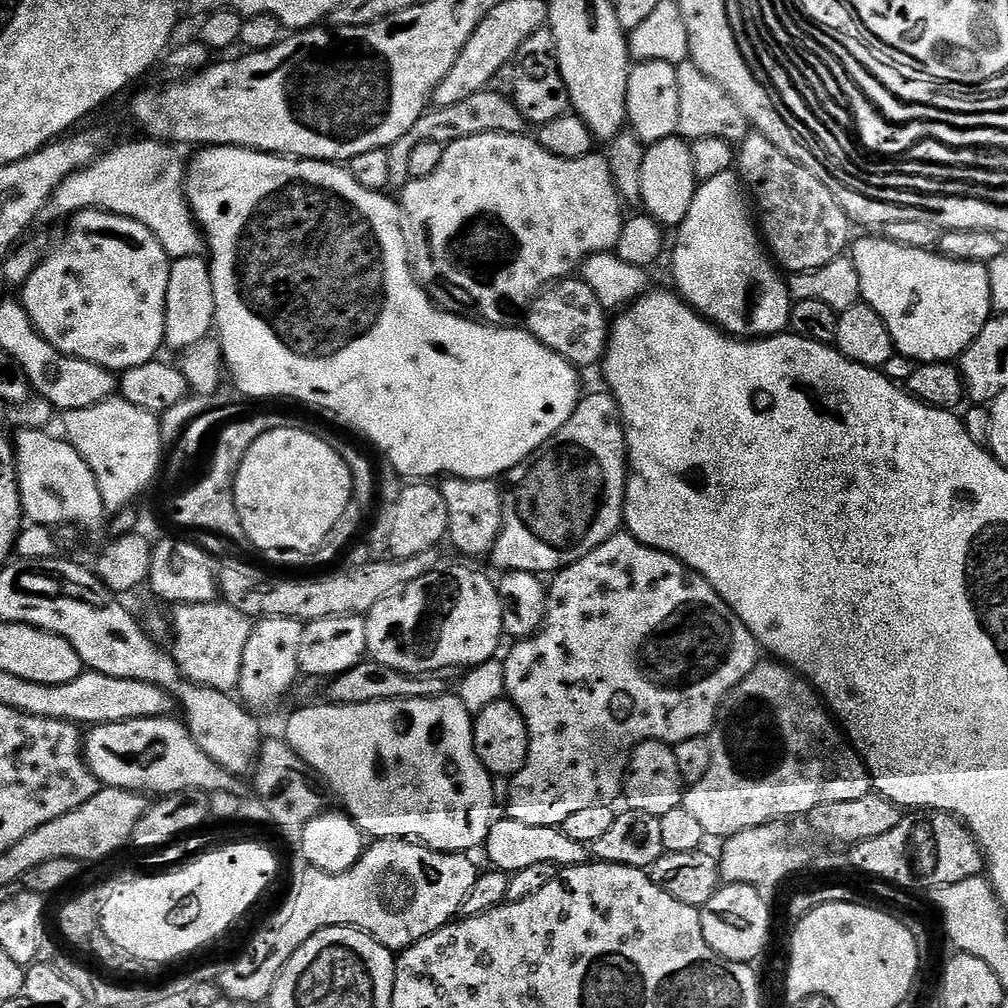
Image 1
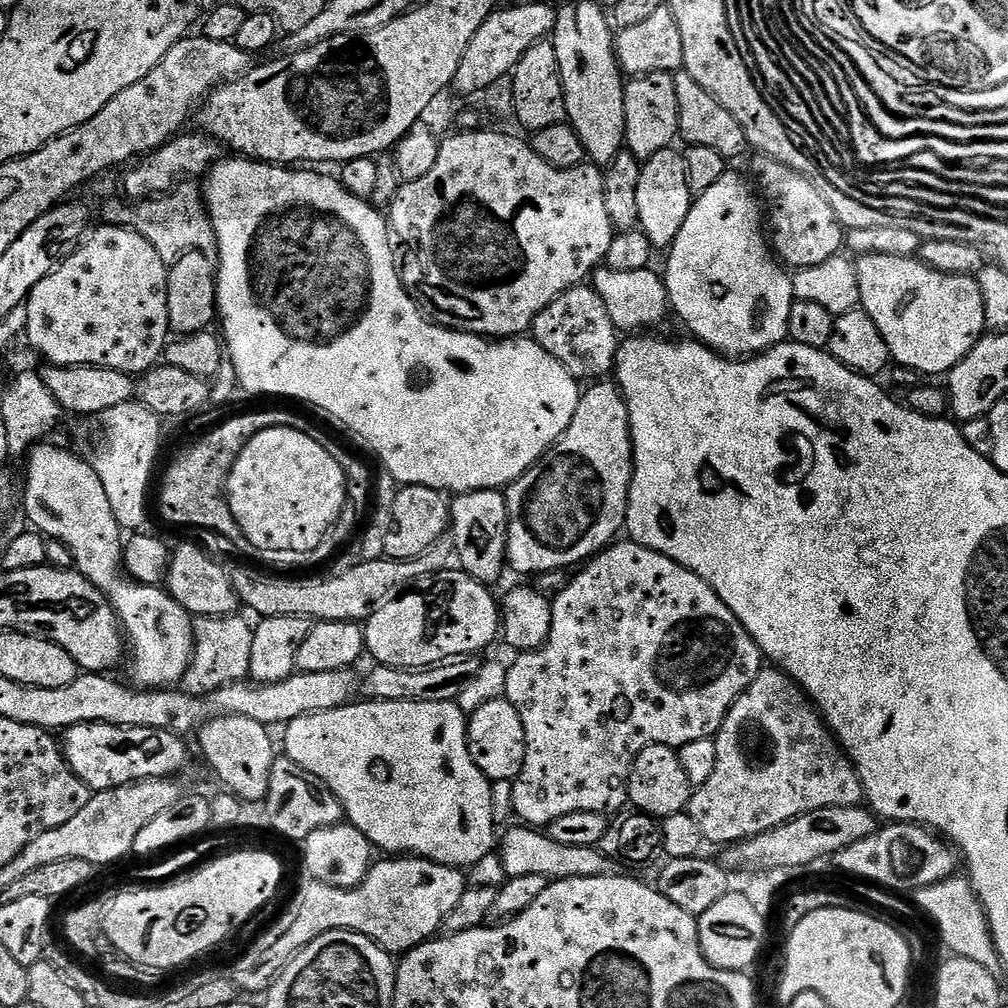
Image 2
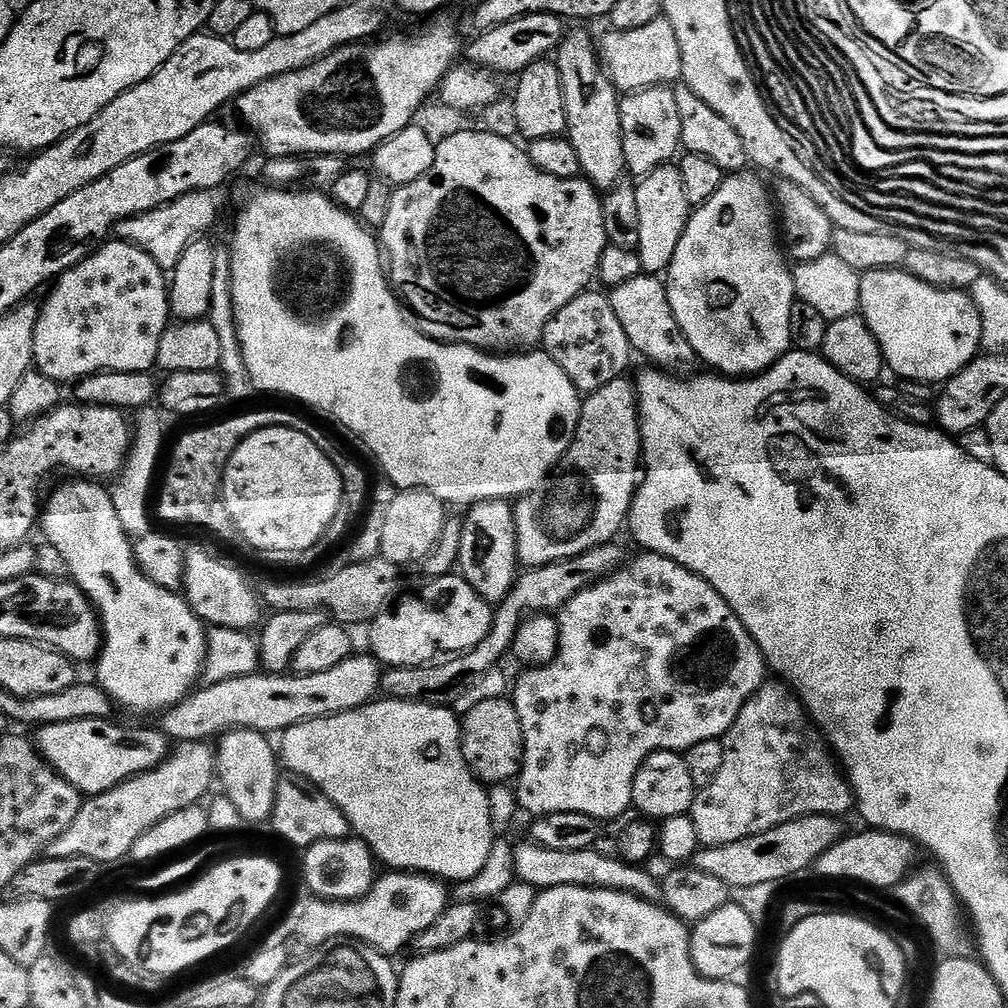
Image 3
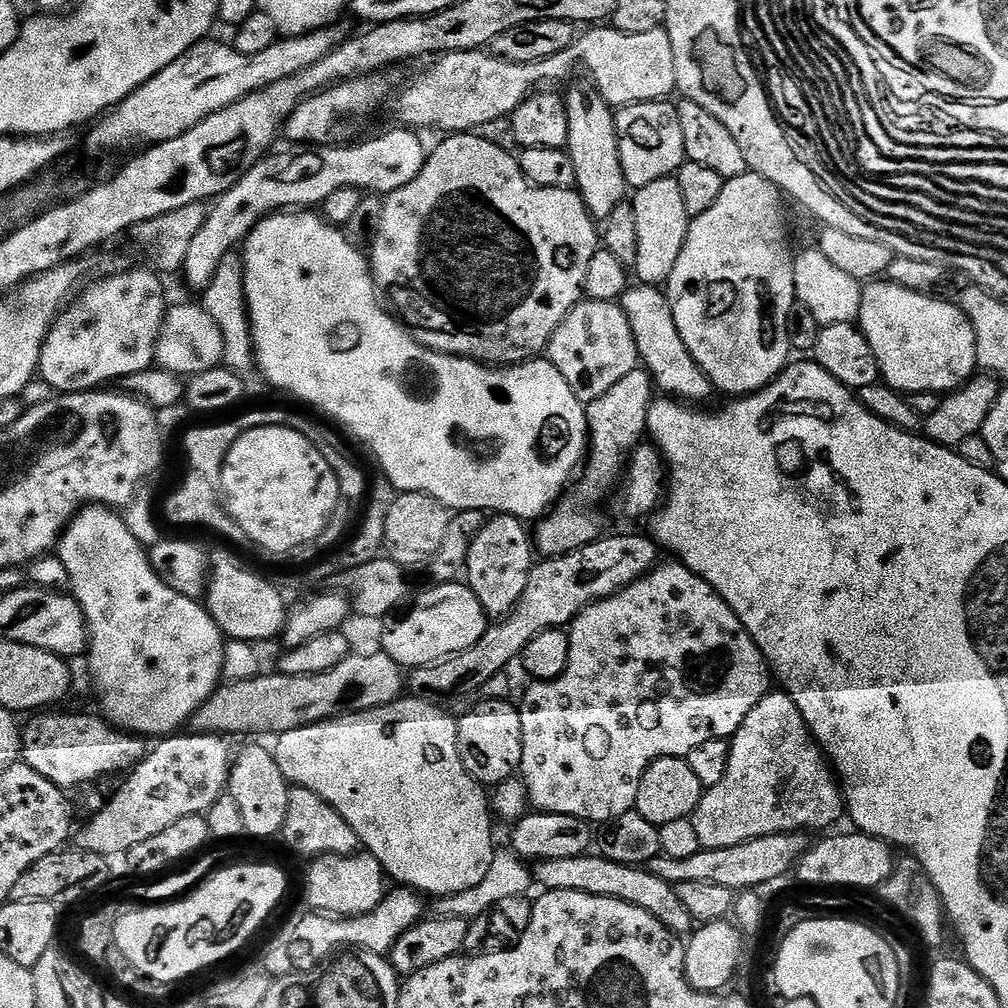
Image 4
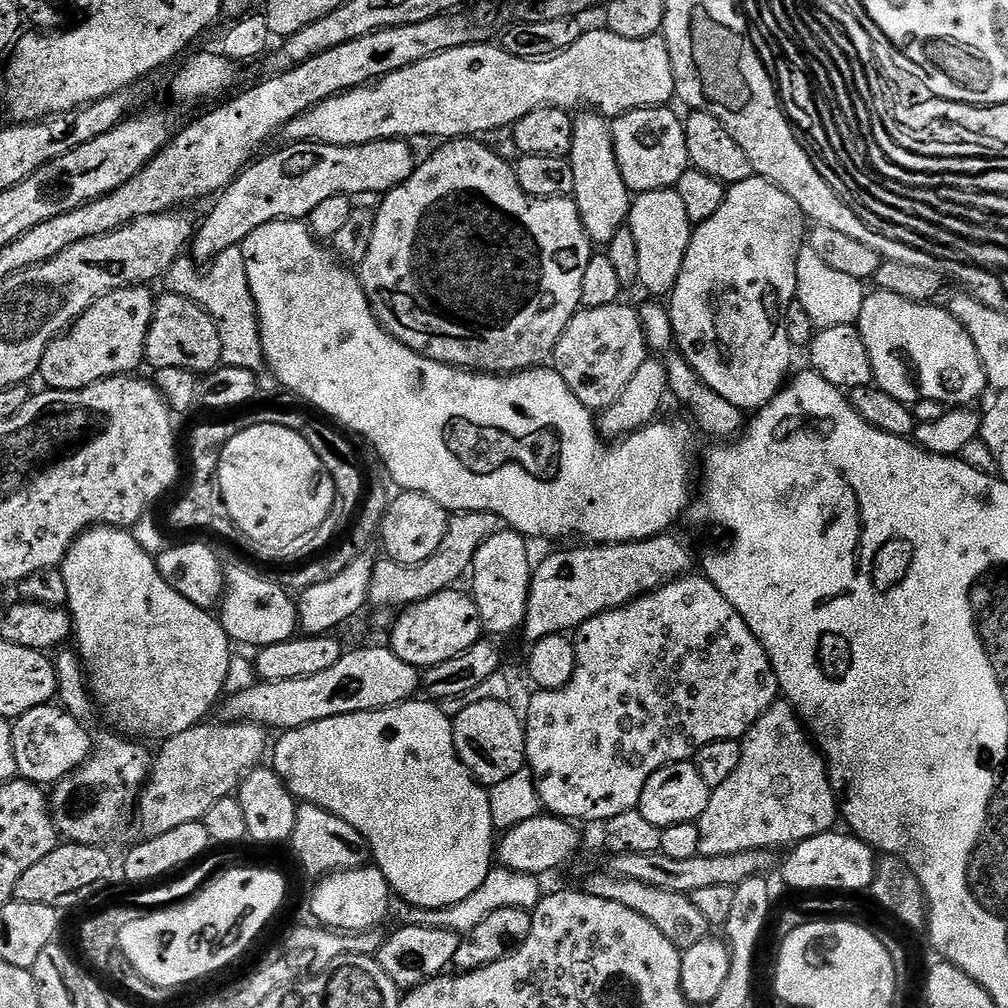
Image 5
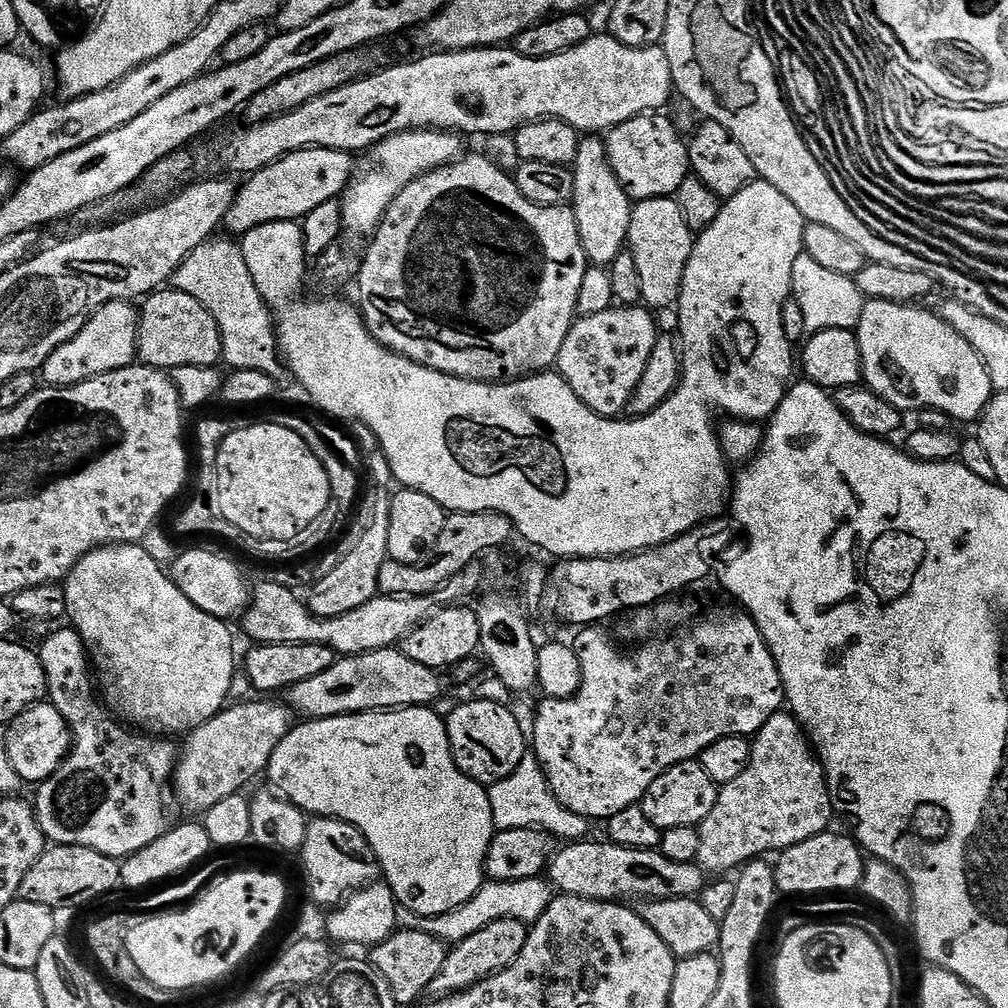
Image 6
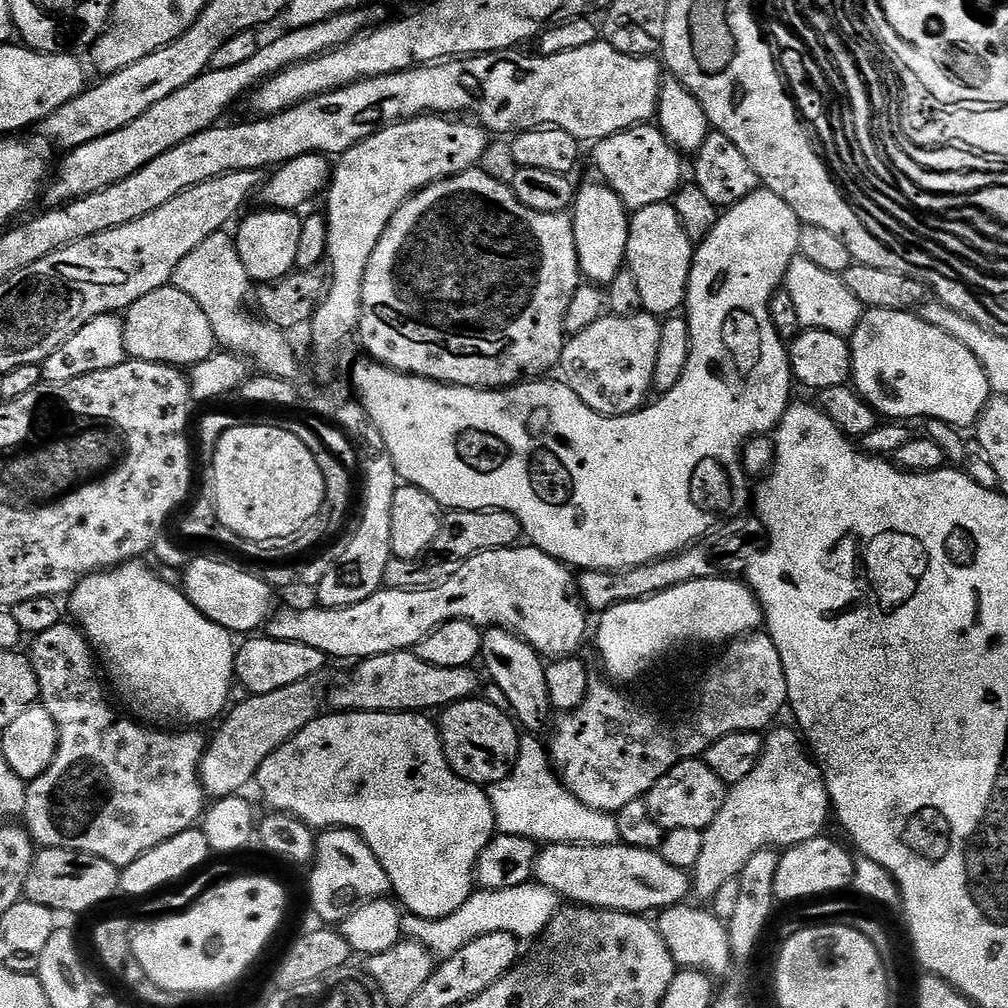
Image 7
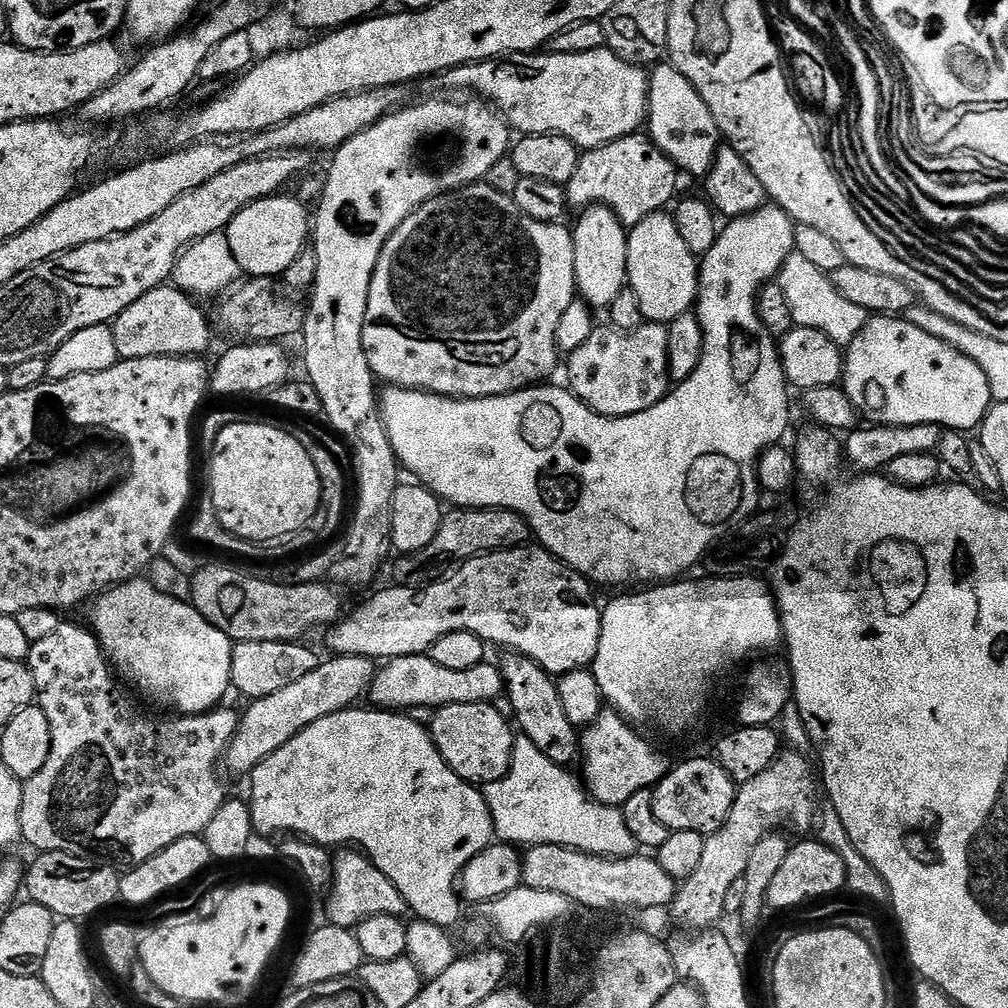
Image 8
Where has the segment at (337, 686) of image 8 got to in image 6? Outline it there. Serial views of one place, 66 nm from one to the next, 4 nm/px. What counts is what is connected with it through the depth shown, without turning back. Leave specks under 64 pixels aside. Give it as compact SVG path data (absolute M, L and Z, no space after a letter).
M249 698L233 703L210 718L210 722L187 733L185 740L188 741L184 748L182 744L174 773L174 796L176 792L186 811L208 812L210 806L222 802L222 798L237 795L259 772L261 775L267 769L278 742L282 742L294 727L291 707L275 704L272 700L275 699Z

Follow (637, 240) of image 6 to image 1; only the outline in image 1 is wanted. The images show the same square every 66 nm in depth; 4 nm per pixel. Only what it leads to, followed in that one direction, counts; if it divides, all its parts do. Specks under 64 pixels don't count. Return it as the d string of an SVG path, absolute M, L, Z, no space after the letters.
M679 135L662 138L662 142L654 142L645 147L640 204L643 211L654 217L661 226L679 226L686 214L690 214L690 202L694 202L694 194L698 187L694 161L690 158L691 149L691 143Z

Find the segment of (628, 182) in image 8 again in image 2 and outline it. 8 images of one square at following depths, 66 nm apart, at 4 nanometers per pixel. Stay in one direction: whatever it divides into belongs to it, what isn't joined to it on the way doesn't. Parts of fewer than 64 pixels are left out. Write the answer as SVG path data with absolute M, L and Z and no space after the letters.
M651 72L645 76L631 77L624 86L624 109L624 143L627 151L634 153L641 162L658 154L658 150L673 147L680 134L678 94L674 94L673 73Z

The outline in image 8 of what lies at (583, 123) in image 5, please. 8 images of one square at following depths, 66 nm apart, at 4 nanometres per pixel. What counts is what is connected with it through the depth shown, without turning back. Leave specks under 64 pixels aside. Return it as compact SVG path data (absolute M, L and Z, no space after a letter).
M594 204L579 213L580 221L571 229L574 242L574 274L576 275L576 291L579 299L585 300L593 310L611 309L612 303L628 283L628 267L626 266L626 246L629 229L616 217L614 209L607 204Z

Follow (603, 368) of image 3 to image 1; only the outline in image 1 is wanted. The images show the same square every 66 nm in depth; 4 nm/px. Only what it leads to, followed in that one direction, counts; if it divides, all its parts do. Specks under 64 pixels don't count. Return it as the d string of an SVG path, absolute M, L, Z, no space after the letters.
M565 278L549 284L526 309L526 331L538 338L542 346L554 350L566 363L577 370L592 368L604 359L610 320L605 308L594 298L594 290L579 278Z

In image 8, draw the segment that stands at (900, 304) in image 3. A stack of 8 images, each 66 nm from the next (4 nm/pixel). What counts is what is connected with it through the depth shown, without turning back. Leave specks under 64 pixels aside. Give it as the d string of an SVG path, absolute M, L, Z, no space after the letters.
M873 315L868 325L847 345L842 387L850 402L854 402L857 413L861 417L869 416L873 425L939 424L941 429L968 434L971 428L972 431L979 429L984 423L984 415L994 403L990 382L986 382L986 374L982 374L975 362L954 350L954 346L942 342L942 338L918 330L911 319L898 316Z

